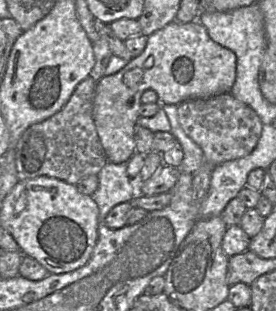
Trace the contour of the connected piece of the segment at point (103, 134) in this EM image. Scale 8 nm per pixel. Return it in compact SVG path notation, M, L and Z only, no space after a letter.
M198 19L181 23L172 21L163 28L147 36L147 44L142 53L130 59L118 72L103 76L97 81L93 118L95 126L109 162L127 162L136 151L135 129L140 117L141 96L145 90L154 90L161 104L180 104L193 98L207 98L217 94L229 93L234 85L237 72L235 53L215 42Z

